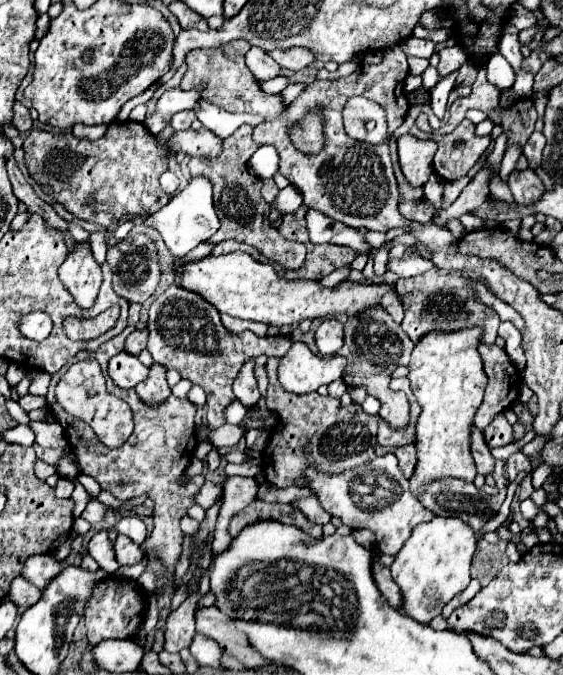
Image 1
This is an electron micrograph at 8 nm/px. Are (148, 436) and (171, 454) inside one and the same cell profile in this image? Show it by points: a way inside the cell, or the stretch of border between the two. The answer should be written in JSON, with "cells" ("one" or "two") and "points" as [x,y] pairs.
{"cells":"one","points":[[157,449]]}

